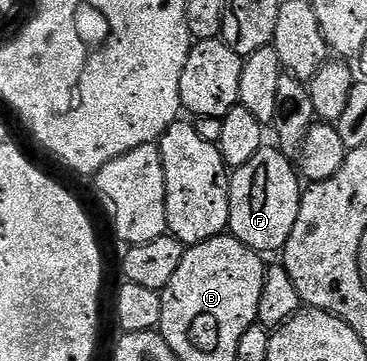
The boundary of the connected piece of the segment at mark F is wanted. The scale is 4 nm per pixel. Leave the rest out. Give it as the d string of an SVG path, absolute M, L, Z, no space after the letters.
M263 145L248 165L231 174L229 234L253 251L281 252L292 233L292 225L296 225L303 190L295 164L277 146Z

